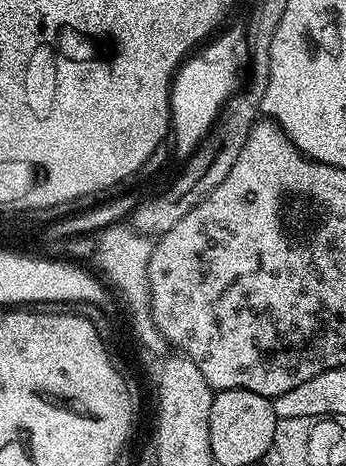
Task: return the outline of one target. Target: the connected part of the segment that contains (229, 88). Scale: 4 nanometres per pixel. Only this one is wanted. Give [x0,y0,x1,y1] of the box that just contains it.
[170,22,249,159]

